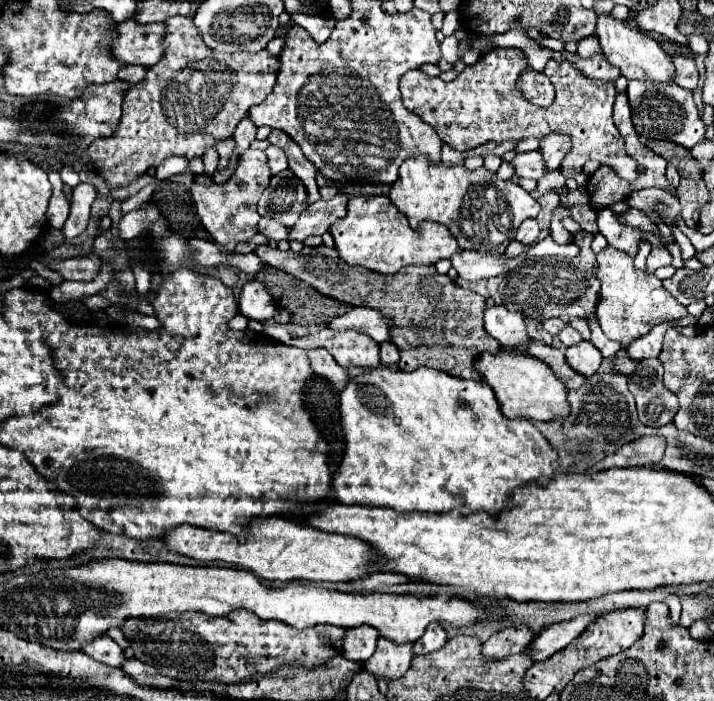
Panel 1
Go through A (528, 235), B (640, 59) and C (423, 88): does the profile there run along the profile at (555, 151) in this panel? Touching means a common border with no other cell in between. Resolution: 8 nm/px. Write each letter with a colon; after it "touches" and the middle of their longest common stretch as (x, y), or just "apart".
A: apart
B: apart
C: touches (569, 146)

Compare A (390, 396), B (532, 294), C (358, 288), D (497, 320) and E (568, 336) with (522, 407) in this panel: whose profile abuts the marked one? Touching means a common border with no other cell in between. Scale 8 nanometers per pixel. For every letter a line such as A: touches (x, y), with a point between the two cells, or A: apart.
A: touches (500, 407)
B: apart
C: touches (480, 356)
D: touches (513, 352)
E: apart

